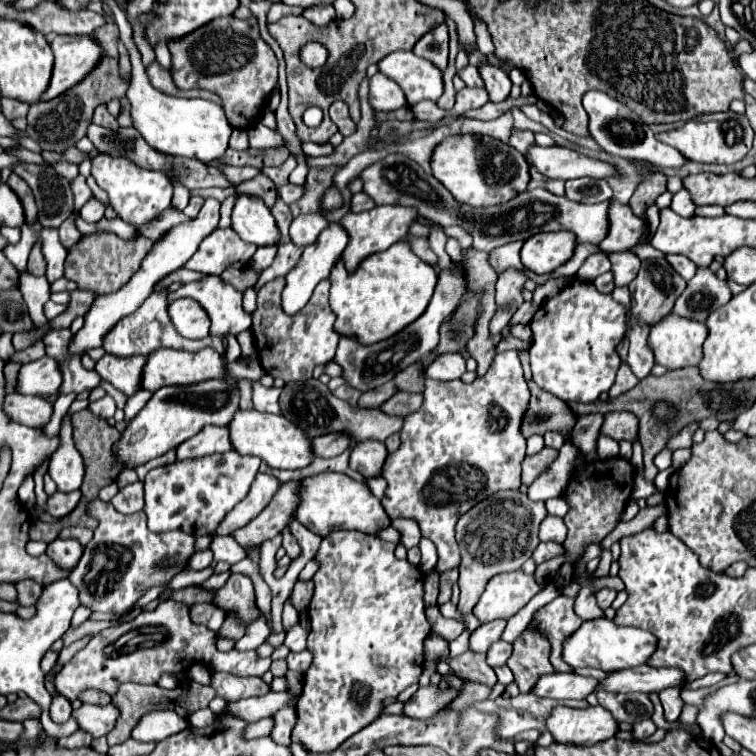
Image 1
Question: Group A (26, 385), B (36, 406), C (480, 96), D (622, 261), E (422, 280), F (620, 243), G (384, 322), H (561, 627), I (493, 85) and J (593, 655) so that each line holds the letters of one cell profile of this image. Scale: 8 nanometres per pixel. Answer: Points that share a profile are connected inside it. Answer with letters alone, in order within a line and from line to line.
A
B
C
D
E G
F
H
I
J

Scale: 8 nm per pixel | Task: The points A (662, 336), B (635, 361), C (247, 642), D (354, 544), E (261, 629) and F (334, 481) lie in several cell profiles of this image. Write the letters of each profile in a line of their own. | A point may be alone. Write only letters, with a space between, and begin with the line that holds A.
A
B
C E
D
F

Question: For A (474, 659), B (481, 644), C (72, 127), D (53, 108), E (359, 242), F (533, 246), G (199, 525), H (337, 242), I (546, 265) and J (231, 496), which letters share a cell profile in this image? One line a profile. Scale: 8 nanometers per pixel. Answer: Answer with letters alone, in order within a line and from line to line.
A
B
C D
E
F I
G J
H

